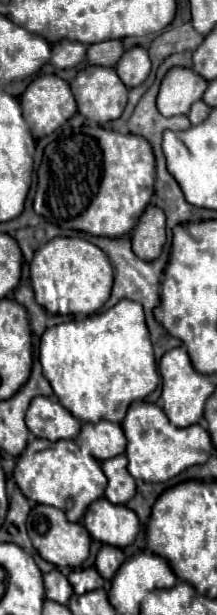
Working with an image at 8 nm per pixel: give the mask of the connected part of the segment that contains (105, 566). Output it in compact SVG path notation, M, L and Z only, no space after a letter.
M103 545L101 551L97 553L95 567L97 567L99 575L103 575L103 579L111 579L123 561L125 561L125 555L123 555L123 551L119 547Z

